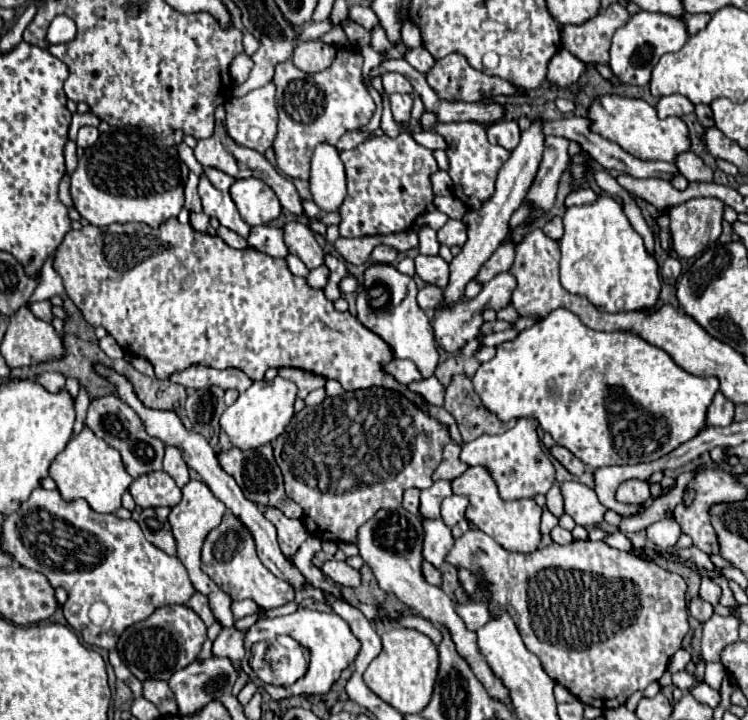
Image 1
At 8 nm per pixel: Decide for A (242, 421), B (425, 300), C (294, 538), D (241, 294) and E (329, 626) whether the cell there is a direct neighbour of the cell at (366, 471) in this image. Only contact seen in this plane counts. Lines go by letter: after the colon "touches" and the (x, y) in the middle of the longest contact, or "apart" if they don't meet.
A: touches (284, 428)
B: apart
C: touches (305, 526)
D: touches (387, 388)
E: apart

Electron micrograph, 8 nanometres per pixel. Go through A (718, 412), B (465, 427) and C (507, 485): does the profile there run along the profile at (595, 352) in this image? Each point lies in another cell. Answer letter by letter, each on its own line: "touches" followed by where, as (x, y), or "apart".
A: touches (708, 407)
B: touches (486, 407)
C: touches (530, 417)

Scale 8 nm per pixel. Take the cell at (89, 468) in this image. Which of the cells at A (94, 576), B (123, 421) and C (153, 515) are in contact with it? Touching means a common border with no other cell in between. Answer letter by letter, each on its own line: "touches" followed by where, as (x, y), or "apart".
A: touches (86, 500)
B: touches (114, 448)
C: apart

